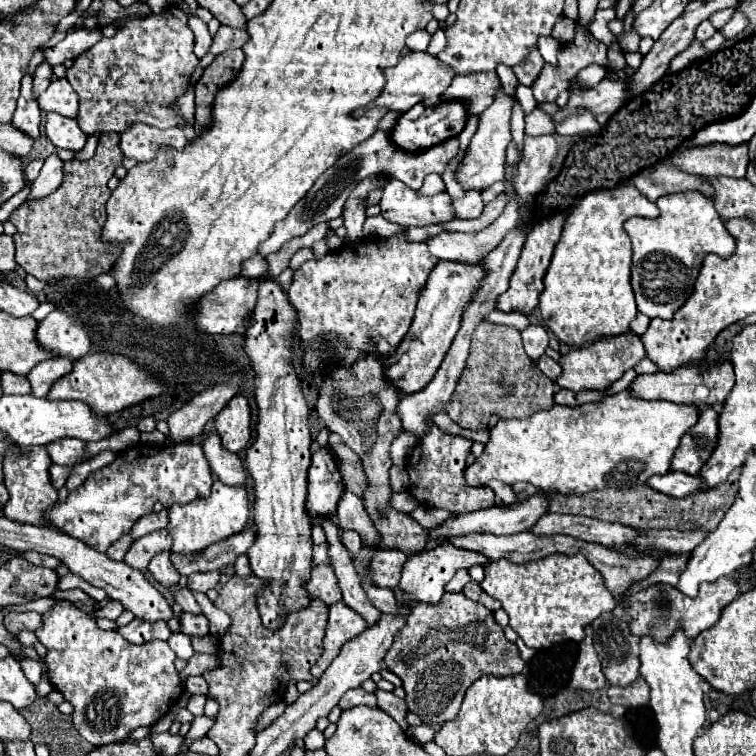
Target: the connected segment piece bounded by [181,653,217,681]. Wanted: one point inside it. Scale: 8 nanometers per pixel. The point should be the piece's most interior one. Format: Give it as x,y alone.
198,664

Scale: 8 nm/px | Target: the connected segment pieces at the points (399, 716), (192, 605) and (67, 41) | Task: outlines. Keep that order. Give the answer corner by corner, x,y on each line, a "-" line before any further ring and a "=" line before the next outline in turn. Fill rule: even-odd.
375,691
377,701
379,701
379,709
383,709
385,713
389,713
399,725
401,729
407,729
407,721
405,721
405,713
407,713
407,705
403,699
399,699
395,693
389,691
=
173,585
173,587
169,587
169,591
171,591
175,603
177,603
183,611
189,611
189,613
201,613
201,609
199,609
199,605
197,605
193,593
191,593
187,587
183,589
181,585
=
99,27
93,31
87,31
87,29
77,29
75,33
71,31
55,47
43,49
43,63
49,63
53,67
53,65
63,65
65,61
73,61
77,55
93,47
99,39
101,39

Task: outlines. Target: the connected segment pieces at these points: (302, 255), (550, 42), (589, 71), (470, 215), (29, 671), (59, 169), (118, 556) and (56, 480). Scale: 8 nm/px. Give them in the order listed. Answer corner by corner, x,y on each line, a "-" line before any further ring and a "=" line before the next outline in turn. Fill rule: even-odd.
305,247
305,249
299,249
295,255
293,255
293,259
291,259
291,263
289,263
289,267
291,269
299,269
305,261
309,261
313,257
313,251
309,249
309,247
=
545,37
545,39
537,41
537,47
539,47
539,51
547,63
551,63
551,65
557,63
555,57
557,57
557,49
559,49
559,41
555,41
553,37
=
589,65
589,67
585,67
585,69
581,69
577,73
577,79
581,79
581,83
583,83
581,87
589,89
589,87
595,87
597,83
601,83
603,77
605,77
605,73
607,73
607,69
597,67
597,65
=
465,191
463,199
453,199
457,219
477,219
483,211
483,191
=
25,659
25,661
21,661
21,667
23,667
23,671
25,671
25,677
27,677
33,685
37,685
37,683
41,681
41,665
39,665
37,661
=
53,153
45,159
39,177
33,181
29,199
39,199
45,195
51,195
61,185
61,179
63,179
63,161
59,159
57,153
=
123,535
121,539
117,539
117,541
105,551
105,555
109,555
109,557
115,559
115,561
123,561
123,555
127,553
127,549
129,549
131,543
133,543
133,539
131,539
129,535
=
51,465
49,469
49,477
51,477
51,483
55,489
61,489
67,481
67,477
71,475
73,467
67,467
67,465

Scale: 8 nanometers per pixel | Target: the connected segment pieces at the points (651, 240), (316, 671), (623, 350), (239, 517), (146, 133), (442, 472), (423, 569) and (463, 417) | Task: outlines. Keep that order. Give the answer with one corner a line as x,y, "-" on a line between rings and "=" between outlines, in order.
699,191
671,193
657,199
659,217
631,217
625,221
625,231
633,243
631,287
641,313
655,319
671,319
673,313
689,299
705,255
717,253
729,257
735,251
735,241
717,215
713,201
=
335,603
329,607
329,627
323,639
323,655
321,659
311,667
311,675
315,679
321,677
321,673
331,665
335,655
341,651
341,645
349,641
351,637
365,631
367,623
357,615
351,607
345,607
345,603
=
633,331
621,333
617,337
603,337
599,341
595,341
589,347
581,347
581,349
573,349
567,355
561,357
561,367
563,373
557,379
557,383
565,389
571,391
583,391
583,389
607,389
613,381
617,381
627,369
635,367
641,359
645,357
645,349
641,343
641,337
635,335
=
213,475
213,489
211,497
207,499
197,499
189,505
173,505
169,509
169,525
167,531
173,539
171,553
175,555
185,555
193,557
205,551
205,547
219,543
221,539
227,539
229,535
235,535
237,531
245,529
249,517
249,505
247,505
247,491
245,487
229,487
223,485
215,475
=
133,123
133,127
127,127
121,135
121,151
125,157
131,157
139,163
143,161
151,161
157,153
157,149
161,145
171,145
171,147
185,147
189,143
189,139
177,129
157,129
157,127
149,127
145,123
=
431,427
431,431
421,437
421,443
417,443
417,447
407,463
407,473
411,477
409,493
421,505
429,505
435,509
447,509
455,515
471,513
471,511
495,505
493,489
469,487
463,479
463,469
465,469
465,459
467,459
469,449
471,449
469,439
463,439
457,435
447,435
447,433
439,431
437,427
=
443,541
443,543
437,543
435,547
423,551
423,553
415,553
413,559
409,559
403,567
403,577
401,577
401,583
395,591
395,599
401,603
405,601
405,595
411,595
413,601
425,601
425,603
437,603
443,595
443,587
445,583
455,575
457,569
469,569
473,565
487,565
489,559
485,559
485,555
477,553
477,551
467,551
467,549
459,549
459,547
453,547
451,543
=
483,321
471,335
471,353
469,353
465,371
457,383
457,389
453,393
453,399
447,405
447,415
457,425
479,431
479,429
487,429
489,417
493,413
497,413
501,419
513,419
513,417
525,419
541,409
551,409
553,407
553,381
549,381
549,377
541,375
541,371
537,371
535,365
537,363
533,359
529,359
529,355
525,355
523,343
521,343
521,333
515,327

